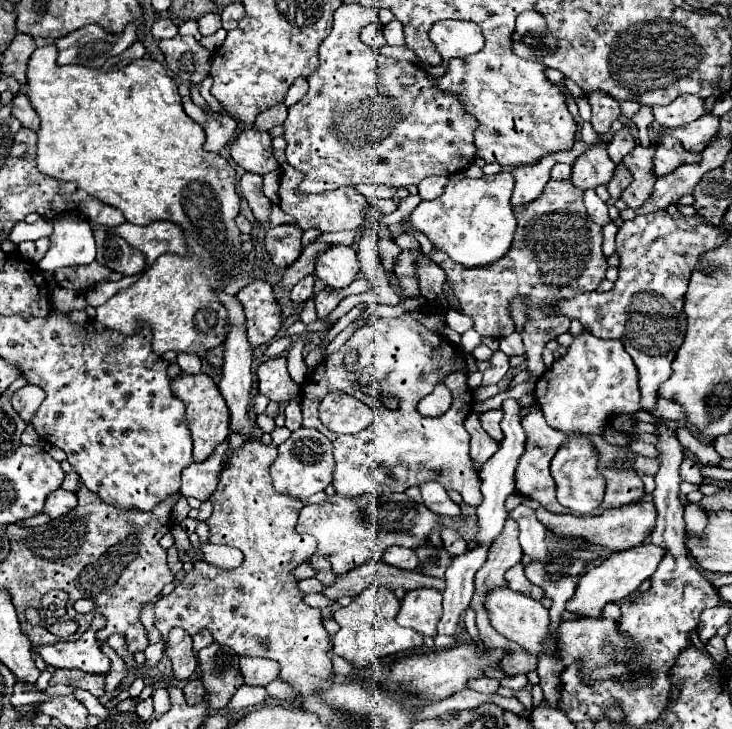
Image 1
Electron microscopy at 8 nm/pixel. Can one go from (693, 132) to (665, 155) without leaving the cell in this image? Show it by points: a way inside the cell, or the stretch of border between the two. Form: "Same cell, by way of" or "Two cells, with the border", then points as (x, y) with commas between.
Two cells, with the border (654, 143), (658, 142), (660, 133), (669, 133), (672, 137), (678, 139), (678, 141), (683, 142), (683, 146), (688, 151), (700, 153)

